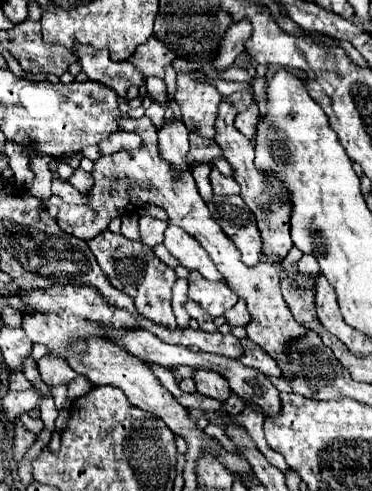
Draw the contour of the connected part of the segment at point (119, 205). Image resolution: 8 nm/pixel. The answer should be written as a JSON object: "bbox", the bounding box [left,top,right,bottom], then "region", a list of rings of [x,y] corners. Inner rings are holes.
{"bbox":[57,117,305,359],"region":[[[149,117],[119,119],[119,131],[137,133],[143,139],[143,145],[137,149],[131,149],[131,151],[117,151],[111,155],[101,155],[95,161],[95,167],[91,173],[93,189],[89,193],[85,193],[87,199],[91,199],[91,201],[87,201],[87,205],[61,207],[59,215],[57,215],[59,227],[73,237],[89,241],[89,239],[101,235],[107,229],[111,219],[125,215],[131,207],[141,207],[145,203],[163,207],[169,215],[169,221],[173,225],[183,227],[189,235],[193,235],[201,243],[201,247],[205,247],[205,251],[209,253],[217,271],[225,277],[229,287],[241,299],[245,299],[249,313],[251,313],[251,321],[247,325],[247,337],[251,341],[255,341],[257,345],[261,345],[273,359],[285,359],[285,355],[283,355],[285,343],[295,337],[301,337],[305,333],[305,327],[301,327],[293,319],[289,307],[283,301],[277,267],[273,267],[269,263],[259,263],[257,267],[245,267],[241,263],[241,255],[239,255],[235,243],[231,243],[231,239],[225,235],[225,231],[221,231],[221,227],[213,219],[211,211],[203,203],[203,199],[197,191],[195,179],[191,177],[191,171],[181,171],[181,175],[179,175],[179,171],[173,169],[161,157],[159,145],[157,145],[157,129]]]}

